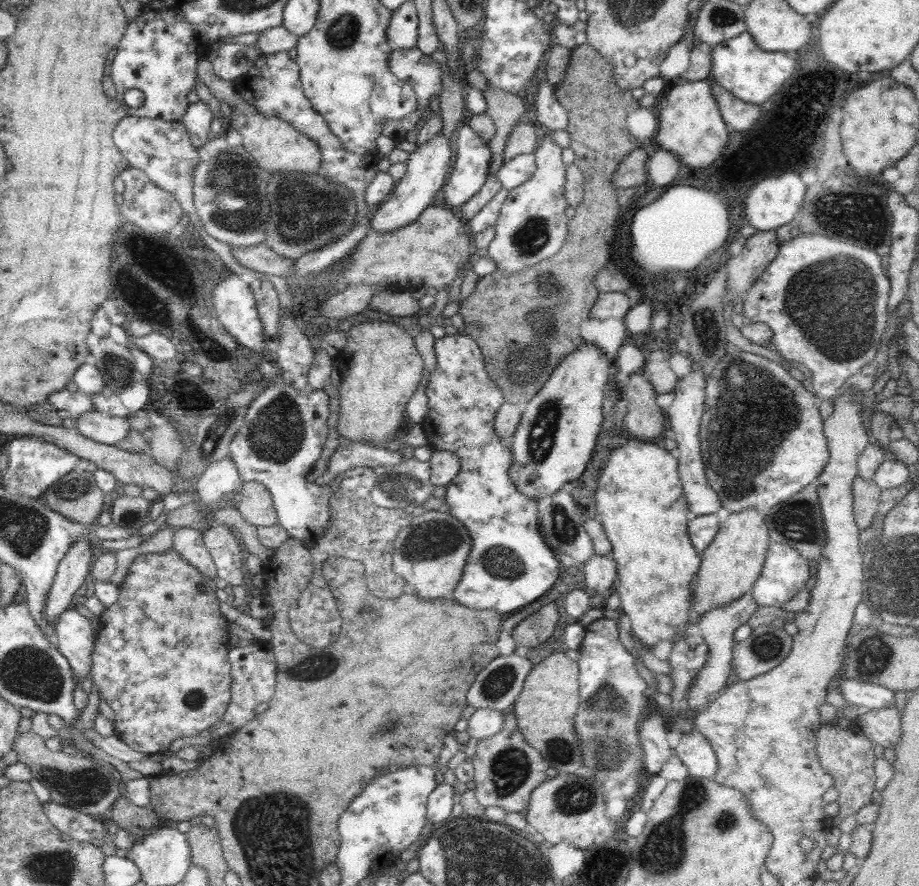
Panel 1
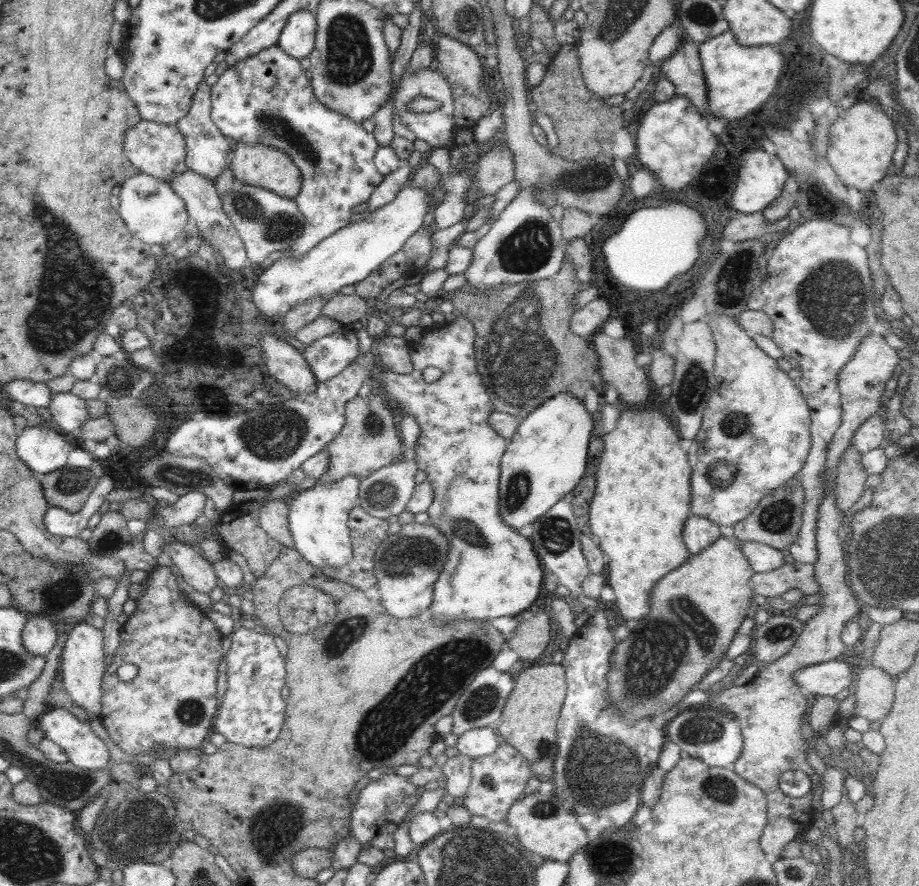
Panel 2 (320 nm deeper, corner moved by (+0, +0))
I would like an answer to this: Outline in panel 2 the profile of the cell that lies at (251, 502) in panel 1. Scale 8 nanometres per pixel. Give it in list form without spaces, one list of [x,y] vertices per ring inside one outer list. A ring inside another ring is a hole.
[[[268,500],[262,503],[258,520],[264,532],[267,532],[271,541],[281,543],[283,546],[295,548],[292,533],[289,529],[289,506],[282,500]]]

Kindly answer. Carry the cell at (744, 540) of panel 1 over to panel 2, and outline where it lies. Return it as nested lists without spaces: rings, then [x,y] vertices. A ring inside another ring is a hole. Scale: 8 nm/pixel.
[[[718,537],[710,546],[701,550],[698,554],[691,555],[691,558],[681,564],[678,568],[670,571],[664,575],[657,583],[651,588],[649,605],[650,612],[643,616],[637,623],[632,623],[632,634],[628,636],[622,642],[617,642],[614,647],[613,655],[610,659],[610,670],[607,672],[607,692],[609,692],[609,702],[614,706],[618,706],[617,710],[621,712],[625,720],[628,722],[634,722],[634,720],[640,720],[640,718],[646,718],[647,716],[660,715],[665,711],[671,709],[684,698],[693,688],[695,684],[701,683],[703,676],[712,668],[714,668],[722,659],[725,658],[726,651],[736,635],[739,626],[742,621],[752,614],[754,609],[754,602],[752,596],[754,595],[753,590],[750,588],[749,580],[754,574],[753,568],[750,566],[748,559],[745,554],[741,551],[740,542],[736,541],[731,543],[726,537]]]

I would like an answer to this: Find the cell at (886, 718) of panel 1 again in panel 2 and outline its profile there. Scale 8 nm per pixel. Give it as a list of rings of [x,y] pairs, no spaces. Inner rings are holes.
[[[865,659],[854,674],[854,685],[851,692],[856,698],[854,706],[854,716],[863,716],[871,722],[881,722],[881,720],[890,712],[892,703],[895,702],[895,686],[892,685],[893,676],[884,672],[881,668],[870,665]]]

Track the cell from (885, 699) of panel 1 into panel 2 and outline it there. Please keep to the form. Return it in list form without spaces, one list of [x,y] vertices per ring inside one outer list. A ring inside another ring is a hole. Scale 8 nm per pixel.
[[[824,661],[795,670],[792,678],[804,693],[836,696],[844,688],[852,689],[856,666],[845,661]]]

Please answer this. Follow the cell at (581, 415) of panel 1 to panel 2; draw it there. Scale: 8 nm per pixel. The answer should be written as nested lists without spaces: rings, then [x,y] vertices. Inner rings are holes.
[[[560,392],[548,398],[542,405],[532,410],[516,429],[514,436],[509,439],[507,449],[501,458],[500,465],[500,504],[498,512],[500,518],[514,530],[533,523],[539,516],[546,514],[559,500],[570,496],[572,488],[580,482],[586,470],[588,442],[594,430],[592,414],[588,413],[584,402],[569,392]]]

